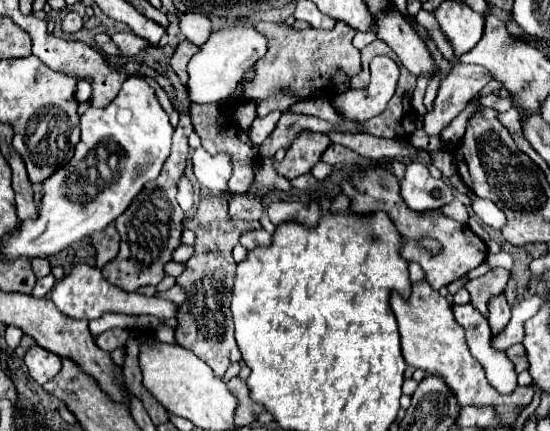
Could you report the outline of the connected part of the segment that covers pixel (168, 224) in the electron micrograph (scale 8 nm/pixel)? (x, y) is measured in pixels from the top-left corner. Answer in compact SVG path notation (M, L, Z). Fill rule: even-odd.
M180 115L180 123L172 137L172 151L162 167L162 173L156 177L156 181L148 183L134 197L132 205L116 219L116 229L122 237L120 253L106 263L106 267L102 267L102 273L112 285L118 285L124 291L136 291L142 285L158 285L158 281L164 277L164 263L172 259L172 251L180 245L184 213L176 201L176 183L186 167L188 135L192 131L194 127L190 117Z

